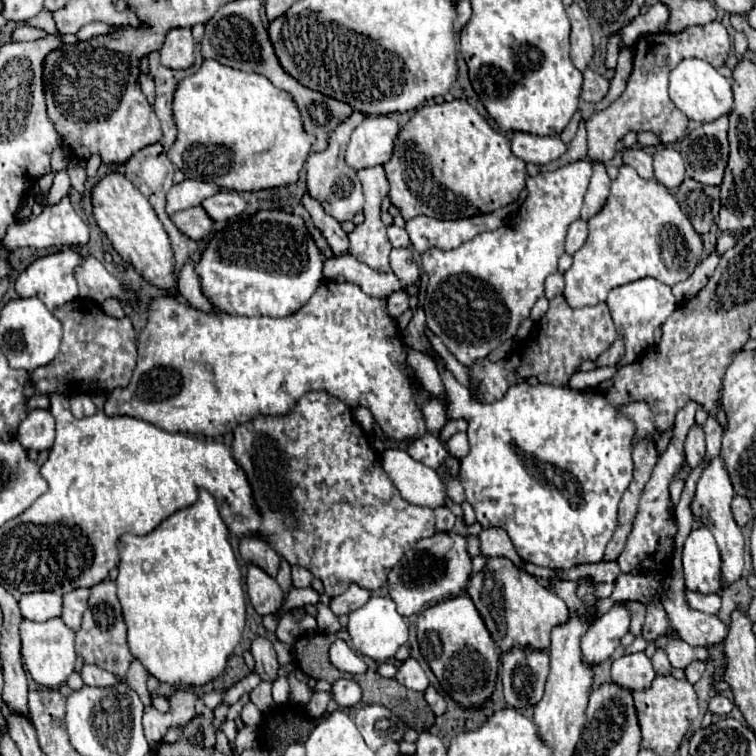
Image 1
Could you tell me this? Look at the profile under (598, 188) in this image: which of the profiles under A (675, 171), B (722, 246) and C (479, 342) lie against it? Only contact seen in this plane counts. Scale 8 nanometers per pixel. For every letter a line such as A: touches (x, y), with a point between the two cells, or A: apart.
A: apart
B: apart
C: touches (586, 190)

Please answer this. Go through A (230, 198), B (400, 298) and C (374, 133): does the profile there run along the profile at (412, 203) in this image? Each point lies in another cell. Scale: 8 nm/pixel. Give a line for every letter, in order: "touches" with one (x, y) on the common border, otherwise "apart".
A: apart
B: apart
C: touches (393, 147)

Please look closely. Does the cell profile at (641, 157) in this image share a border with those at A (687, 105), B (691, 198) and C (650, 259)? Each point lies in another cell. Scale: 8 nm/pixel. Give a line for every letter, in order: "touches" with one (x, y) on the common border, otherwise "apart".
A: apart
B: apart
C: touches (637, 172)

